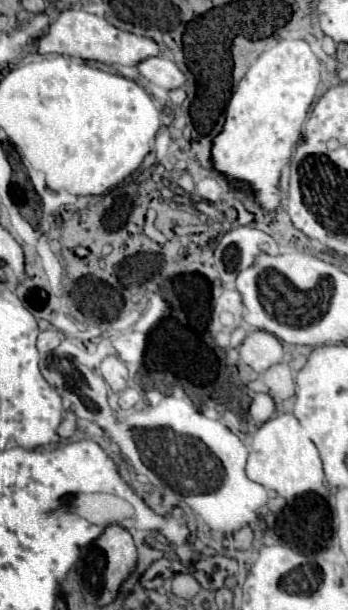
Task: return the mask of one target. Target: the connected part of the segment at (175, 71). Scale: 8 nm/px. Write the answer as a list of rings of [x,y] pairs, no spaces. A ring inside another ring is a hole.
[[[148,57],[146,61],[140,61],[138,71],[144,79],[148,79],[150,83],[170,91],[176,87],[182,87],[186,77],[180,73],[180,69],[166,57]]]

